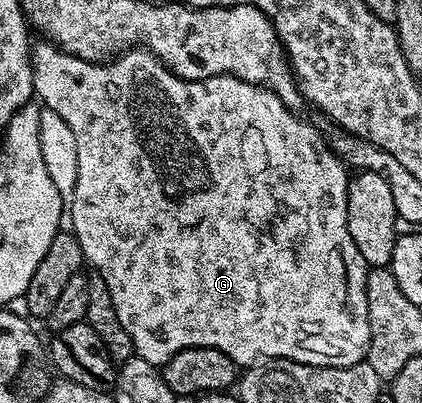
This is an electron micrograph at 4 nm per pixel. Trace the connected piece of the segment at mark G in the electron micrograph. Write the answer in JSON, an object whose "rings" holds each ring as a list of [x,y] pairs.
{"rings":[[[39,41],[31,48],[31,68],[33,69],[33,85],[38,102],[46,110],[55,111],[73,129],[73,137],[77,141],[77,185],[69,196],[69,224],[70,230],[77,237],[83,250],[84,260],[95,266],[94,270],[105,281],[109,289],[109,297],[113,297],[113,309],[117,309],[117,321],[125,325],[125,333],[129,333],[129,341],[133,341],[135,355],[149,361],[153,366],[162,368],[177,353],[194,347],[212,347],[225,357],[229,357],[240,368],[246,369],[262,363],[265,359],[288,359],[294,363],[304,363],[314,367],[348,367],[364,362],[371,340],[371,326],[369,325],[369,305],[367,304],[367,272],[369,270],[365,257],[361,257],[361,249],[357,249],[357,241],[349,234],[347,220],[347,184],[349,171],[342,159],[331,150],[331,144],[311,123],[306,123],[292,108],[287,107],[269,89],[253,85],[249,81],[241,81],[232,75],[214,75],[208,79],[182,79],[177,77],[151,51],[132,49],[124,51],[122,55],[110,61],[90,63],[88,59],[78,59],[75,55],[65,53],[50,41]]]}

